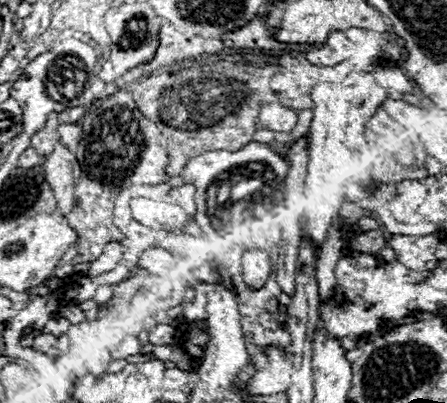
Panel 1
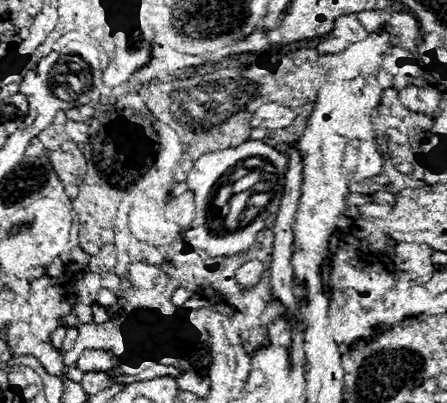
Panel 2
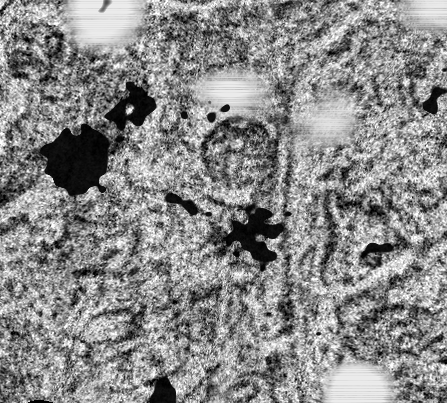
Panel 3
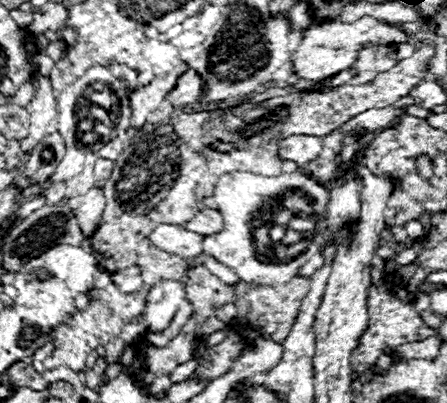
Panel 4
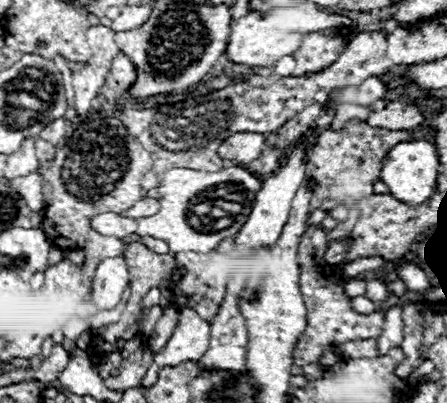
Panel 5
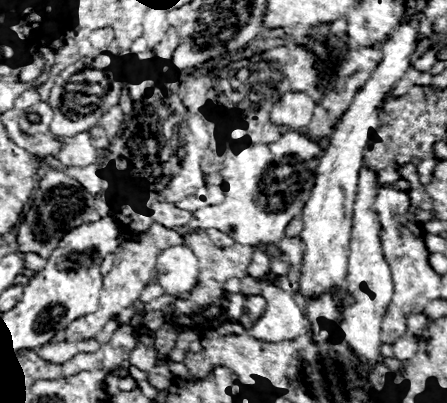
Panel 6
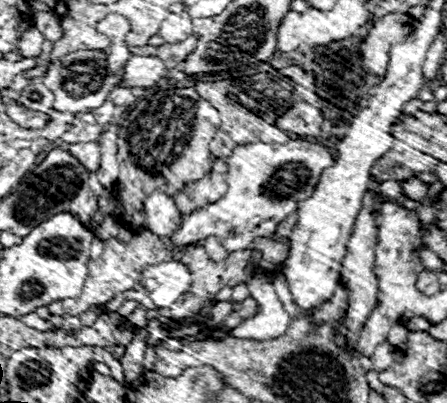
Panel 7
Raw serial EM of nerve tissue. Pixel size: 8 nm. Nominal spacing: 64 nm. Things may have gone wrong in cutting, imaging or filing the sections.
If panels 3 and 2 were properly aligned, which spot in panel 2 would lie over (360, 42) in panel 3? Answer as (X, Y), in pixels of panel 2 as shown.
(372, 90)

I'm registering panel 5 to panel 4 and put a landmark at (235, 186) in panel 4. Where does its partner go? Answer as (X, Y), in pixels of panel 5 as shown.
(176, 179)

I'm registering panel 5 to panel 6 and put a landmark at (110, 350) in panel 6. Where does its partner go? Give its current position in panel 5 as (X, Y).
(48, 367)

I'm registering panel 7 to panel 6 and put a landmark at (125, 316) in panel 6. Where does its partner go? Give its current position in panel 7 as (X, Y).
(107, 309)

